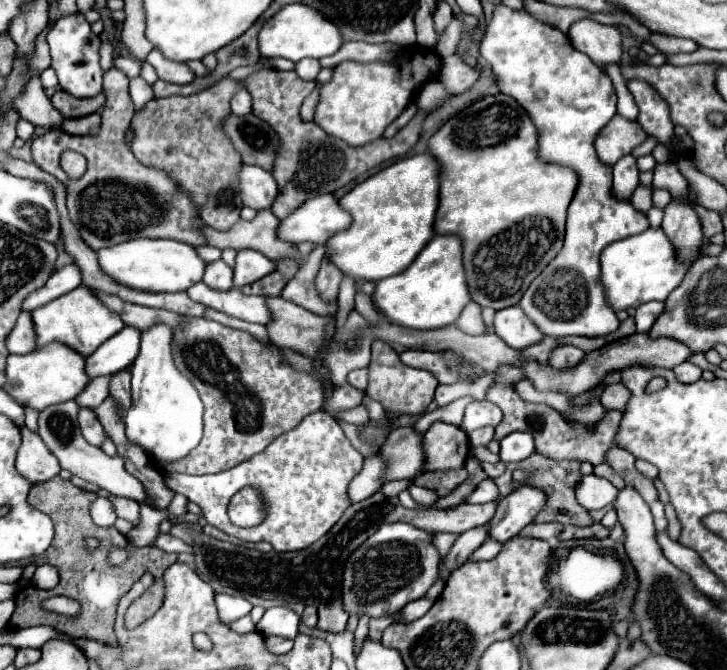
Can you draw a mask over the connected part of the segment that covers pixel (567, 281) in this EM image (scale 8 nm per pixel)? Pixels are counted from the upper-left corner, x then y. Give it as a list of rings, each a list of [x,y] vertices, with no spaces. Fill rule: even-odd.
[[[497,4],[493,10],[493,20],[487,26],[485,38],[481,42],[481,56],[491,64],[495,74],[499,76],[499,90],[511,98],[515,98],[531,116],[533,124],[539,132],[539,152],[541,160],[567,166],[579,174],[579,186],[575,192],[575,198],[569,206],[567,214],[567,232],[565,232],[565,244],[557,258],[549,262],[549,266],[537,276],[537,280],[531,282],[523,298],[519,300],[519,306],[523,312],[527,312],[529,320],[541,328],[545,336],[605,336],[613,332],[619,326],[617,314],[609,308],[605,302],[605,288],[601,284],[601,268],[599,268],[599,256],[605,246],[623,240],[633,234],[641,234],[649,228],[649,220],[645,214],[637,212],[631,202],[617,200],[611,190],[611,166],[601,164],[601,160],[595,154],[593,140],[599,134],[599,130],[617,114],[617,94],[611,84],[611,78],[603,74],[589,56],[577,52],[571,46],[571,40],[561,30],[539,22],[533,18],[525,8],[523,10],[511,10],[503,4]]]

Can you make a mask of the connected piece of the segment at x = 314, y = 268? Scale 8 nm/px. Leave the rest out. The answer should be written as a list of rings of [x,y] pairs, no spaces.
[[[315,246],[313,252],[307,256],[305,264],[297,270],[295,278],[285,286],[283,290],[283,298],[285,300],[291,300],[307,310],[311,310],[313,314],[319,314],[319,316],[335,316],[339,306],[337,306],[337,300],[333,302],[325,302],[317,288],[315,288],[315,276],[319,272],[319,266],[321,266],[321,260],[323,260],[323,254],[325,254],[325,246]]]

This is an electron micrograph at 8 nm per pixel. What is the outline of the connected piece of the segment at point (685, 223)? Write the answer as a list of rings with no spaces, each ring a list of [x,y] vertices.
[[[673,198],[665,208],[661,226],[669,236],[669,240],[675,244],[681,260],[691,262],[697,256],[697,250],[701,248],[701,240],[703,240],[701,222],[693,204],[679,202]]]

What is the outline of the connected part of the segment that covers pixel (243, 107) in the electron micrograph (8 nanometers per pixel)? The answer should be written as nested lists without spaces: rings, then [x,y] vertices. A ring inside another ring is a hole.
[[[241,90],[231,100],[231,110],[235,116],[247,116],[251,114],[251,96],[247,90]]]

